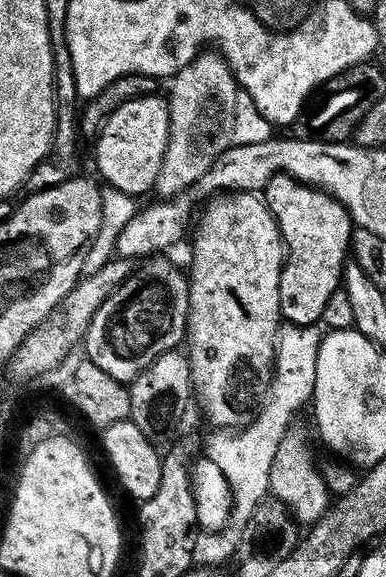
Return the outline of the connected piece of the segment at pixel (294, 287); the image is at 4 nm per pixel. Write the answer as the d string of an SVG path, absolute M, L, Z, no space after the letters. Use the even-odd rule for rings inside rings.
M278 175L278 184L274 184L274 192L270 192L270 196L274 196L274 200L298 200L298 204L306 204L310 212L302 216L302 228L306 228L306 220L310 220L310 216L314 216L314 224L318 224L318 228L314 228L314 236L294 236L293 252L298 252L298 260L285 261L278 289L282 295L282 310L287 317L303 316L302 320L306 322L313 321L313 316L321 318L329 299L343 283L345 256L352 248L346 241L346 232L353 235L356 228L349 213L334 197L298 183L291 176ZM318 232L322 232L322 236L318 236ZM302 240L306 240L306 244L302 244Z

